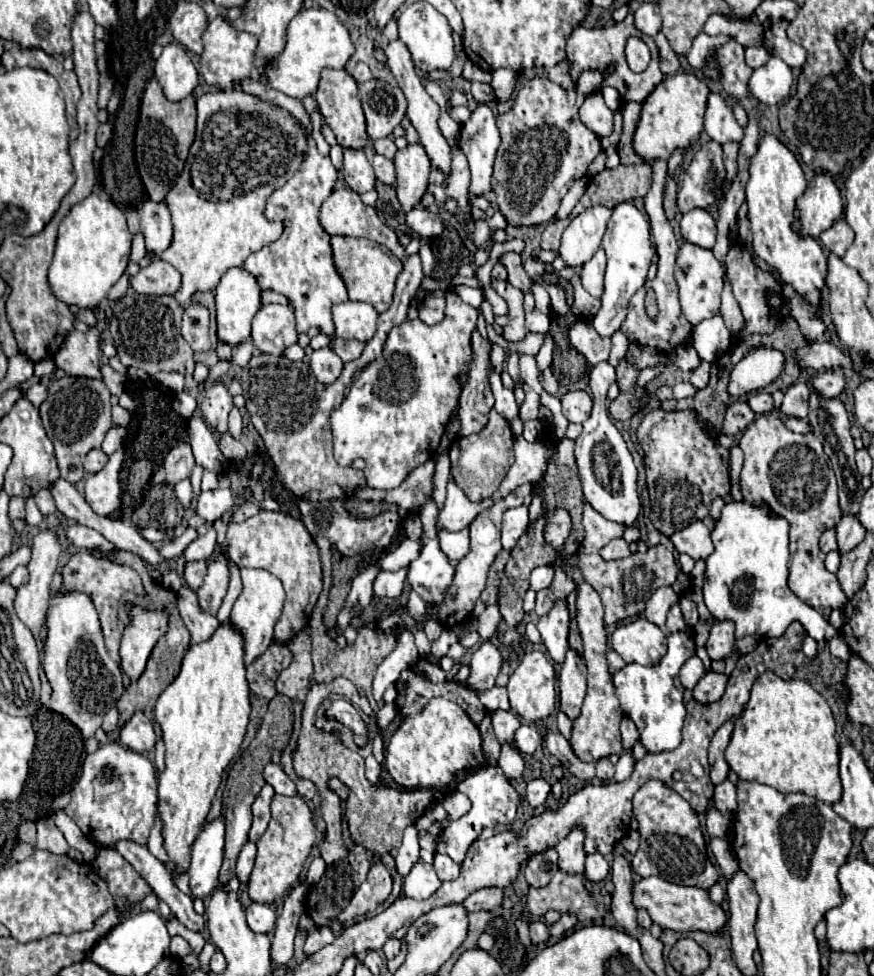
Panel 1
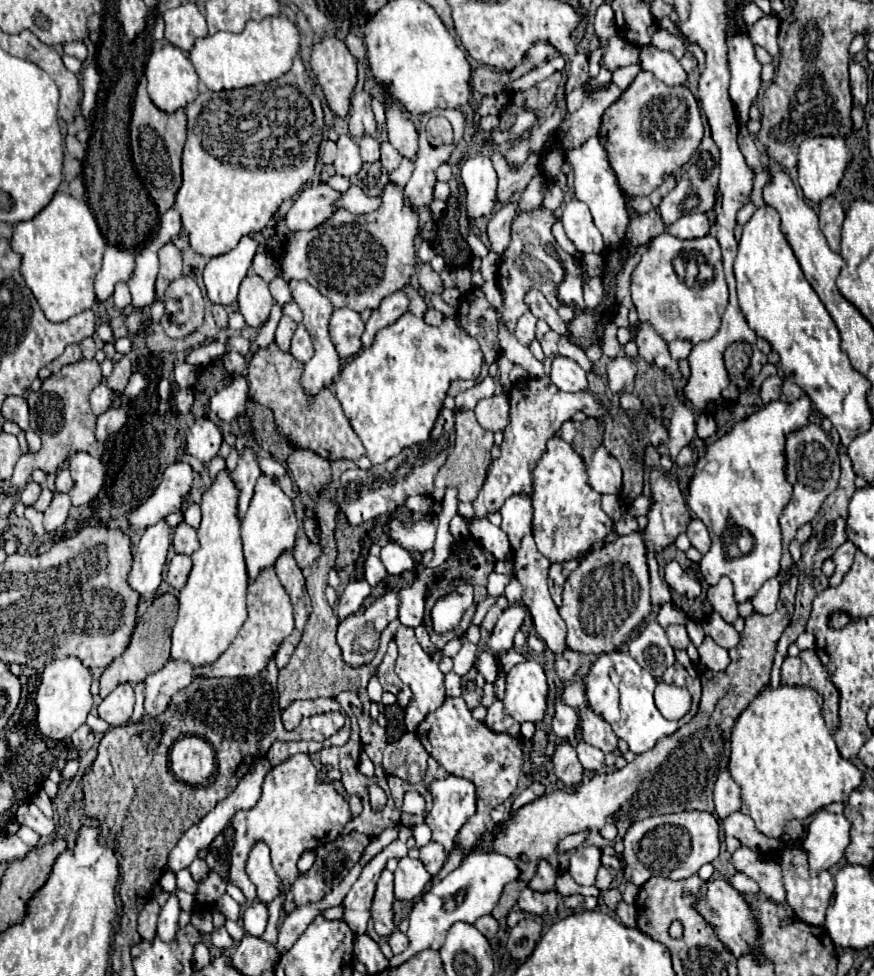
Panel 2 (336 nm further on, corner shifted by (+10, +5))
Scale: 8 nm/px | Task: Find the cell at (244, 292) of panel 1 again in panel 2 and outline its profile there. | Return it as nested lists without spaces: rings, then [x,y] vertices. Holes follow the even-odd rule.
[[[242,236],[234,250],[208,260],[204,268],[204,286],[212,302],[224,306],[236,302],[238,286],[252,266],[256,248],[258,244],[252,236]]]

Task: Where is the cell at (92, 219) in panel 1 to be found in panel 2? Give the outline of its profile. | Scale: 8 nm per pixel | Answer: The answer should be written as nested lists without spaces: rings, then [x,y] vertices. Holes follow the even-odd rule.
[[[56,192],[40,214],[16,224],[10,246],[22,256],[20,274],[48,320],[64,322],[94,306],[94,276],[100,270],[102,252],[108,244],[84,200]]]

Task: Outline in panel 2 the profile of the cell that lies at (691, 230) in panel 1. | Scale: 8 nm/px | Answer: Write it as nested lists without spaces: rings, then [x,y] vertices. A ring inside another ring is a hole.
[[[686,214],[668,228],[668,232],[676,238],[702,238],[708,234],[708,230],[710,224],[706,214]]]

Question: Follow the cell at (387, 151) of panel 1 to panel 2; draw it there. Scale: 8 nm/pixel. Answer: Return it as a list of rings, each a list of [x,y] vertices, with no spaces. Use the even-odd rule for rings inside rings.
[[[384,142],[382,144],[382,158],[380,158],[380,162],[382,162],[382,166],[388,172],[392,172],[392,170],[396,170],[400,166],[402,156],[400,156],[400,152],[396,152],[396,148],[390,142]]]

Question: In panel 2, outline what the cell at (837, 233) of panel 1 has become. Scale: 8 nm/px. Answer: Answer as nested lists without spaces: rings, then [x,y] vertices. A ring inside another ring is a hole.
[[[828,196],[820,202],[820,228],[834,252],[840,252],[840,232],[844,216],[844,208],[834,196]]]

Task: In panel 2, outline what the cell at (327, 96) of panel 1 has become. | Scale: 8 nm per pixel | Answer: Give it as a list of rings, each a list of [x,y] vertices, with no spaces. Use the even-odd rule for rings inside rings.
[[[324,36],[314,44],[310,68],[334,114],[346,116],[356,86],[356,58],[336,36]]]

